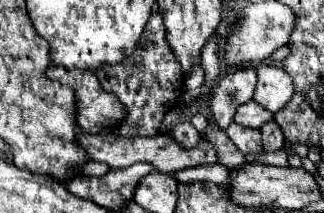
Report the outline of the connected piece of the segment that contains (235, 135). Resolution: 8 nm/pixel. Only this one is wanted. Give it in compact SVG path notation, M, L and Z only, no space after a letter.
M232 122L226 128L228 138L238 146L238 150L242 154L256 154L256 152L264 152L262 150L262 142L260 142L260 130L250 130L250 128L242 128L236 122Z

